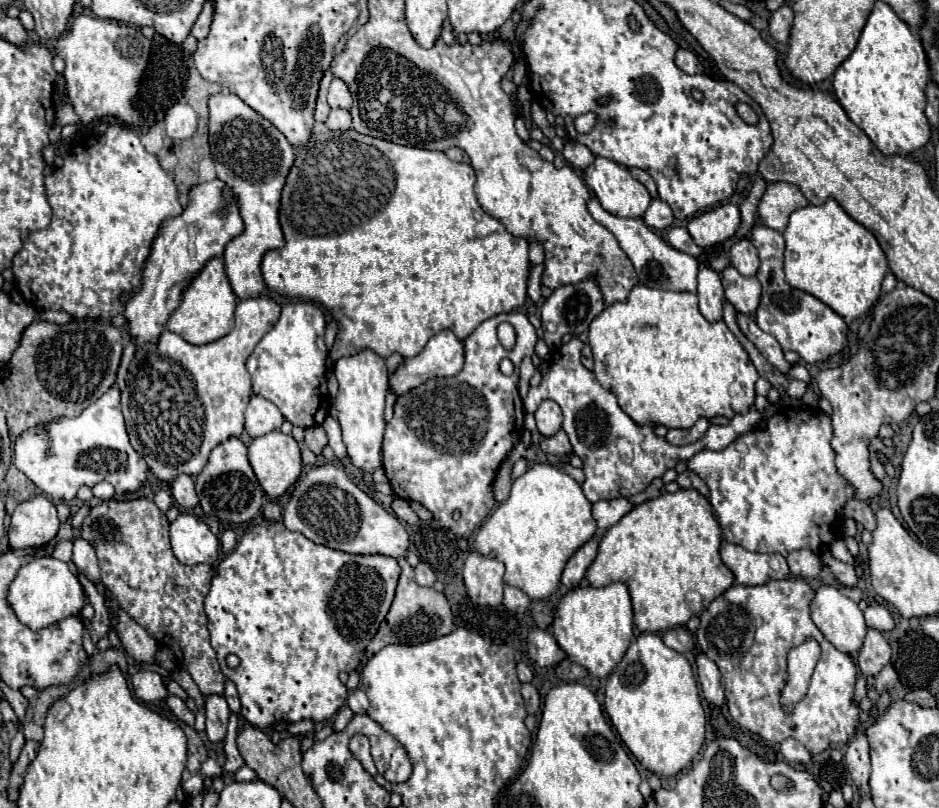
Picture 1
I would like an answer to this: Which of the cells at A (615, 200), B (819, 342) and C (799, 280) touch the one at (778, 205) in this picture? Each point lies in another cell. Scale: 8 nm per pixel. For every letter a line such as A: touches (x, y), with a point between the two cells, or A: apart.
A: apart
B: touches (771, 228)
C: touches (791, 214)

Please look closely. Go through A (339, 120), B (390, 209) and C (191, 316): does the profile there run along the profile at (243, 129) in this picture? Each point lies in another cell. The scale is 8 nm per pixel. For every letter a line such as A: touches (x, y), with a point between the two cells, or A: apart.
A: apart
B: touches (279, 222)
C: touches (228, 279)

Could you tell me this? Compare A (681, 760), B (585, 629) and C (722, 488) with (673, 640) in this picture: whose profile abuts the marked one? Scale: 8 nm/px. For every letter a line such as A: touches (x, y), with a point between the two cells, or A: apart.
A: touches (669, 647)
B: apart
C: apart

